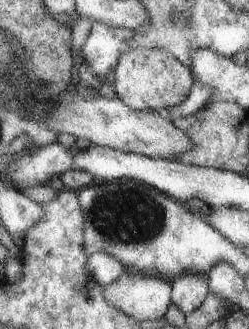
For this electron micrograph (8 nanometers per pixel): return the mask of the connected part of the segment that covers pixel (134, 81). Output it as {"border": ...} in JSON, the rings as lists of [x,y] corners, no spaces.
{"border":[[[130,50],[124,52],[114,68],[114,92],[128,108],[138,112],[156,112],[180,106],[192,90],[192,70],[174,58],[168,50]]]}

